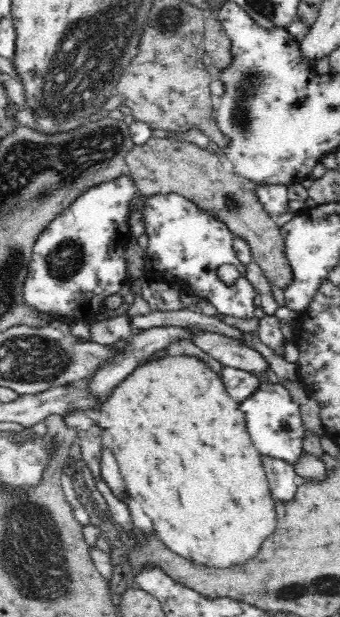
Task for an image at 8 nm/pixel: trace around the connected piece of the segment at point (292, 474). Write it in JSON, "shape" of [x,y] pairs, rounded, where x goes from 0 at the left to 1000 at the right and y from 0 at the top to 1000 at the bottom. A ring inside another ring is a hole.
{"shape":[[[774,741],[774,757],[791,775],[803,807],[832,817],[862,814],[885,780],[868,759],[844,749],[788,741]]]}

